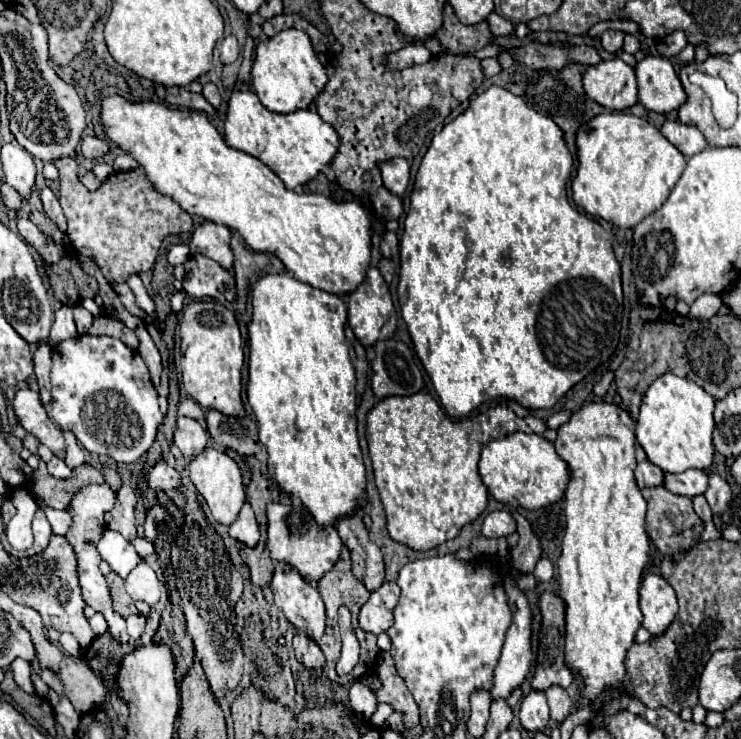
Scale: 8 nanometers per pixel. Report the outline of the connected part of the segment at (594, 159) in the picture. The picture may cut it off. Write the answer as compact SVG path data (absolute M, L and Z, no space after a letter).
M606 112L590 120L578 130L576 136L578 142L578 172L572 180L572 200L578 208L592 216L600 216L606 222L612 222L618 228L634 228L640 220L656 212L676 186L686 158L682 152L672 146L658 128L654 128L648 120L638 118L634 114L626 112Z

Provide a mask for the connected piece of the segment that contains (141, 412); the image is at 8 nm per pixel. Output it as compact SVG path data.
M82 334L68 338L52 348L52 420L62 428L70 430L78 442L96 454L114 458L116 462L136 462L156 438L156 430L162 422L162 412L158 408L158 392L150 380L148 368L136 350L130 350L116 338L110 336L90 336Z

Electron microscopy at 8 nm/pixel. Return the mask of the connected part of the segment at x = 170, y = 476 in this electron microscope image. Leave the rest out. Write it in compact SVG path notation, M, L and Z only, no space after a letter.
M156 462L146 474L146 482L152 490L170 490L178 488L182 484L182 478L180 472L176 472L176 468L168 466L166 462Z

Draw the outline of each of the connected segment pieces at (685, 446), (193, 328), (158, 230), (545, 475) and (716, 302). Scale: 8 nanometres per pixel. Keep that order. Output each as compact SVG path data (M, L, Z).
M664 374L652 382L648 394L644 394L640 404L640 416L636 420L636 438L638 444L644 448L648 460L656 464L662 472L684 472L688 468L706 470L712 466L714 446L712 446L712 430L714 430L714 400L708 396L698 384L688 378L680 378L676 374Z
M190 302L180 320L182 336L182 382L186 392L202 406L226 416L244 416L242 369L244 340L234 314L218 302Z
M72 158L54 160L60 180L60 206L68 218L68 238L78 254L92 258L110 284L126 282L130 274L152 270L160 244L170 234L182 234L192 228L192 216L184 212L170 196L158 194L142 168L110 174L98 190L90 192L76 176Z
M514 432L506 438L488 442L482 448L480 474L488 492L496 500L526 510L538 510L558 502L564 496L564 490L570 482L570 468L556 454L554 444L548 442L544 436L526 432Z
M704 294L690 306L690 316L696 320L710 320L718 314L722 306L722 298L716 294Z

